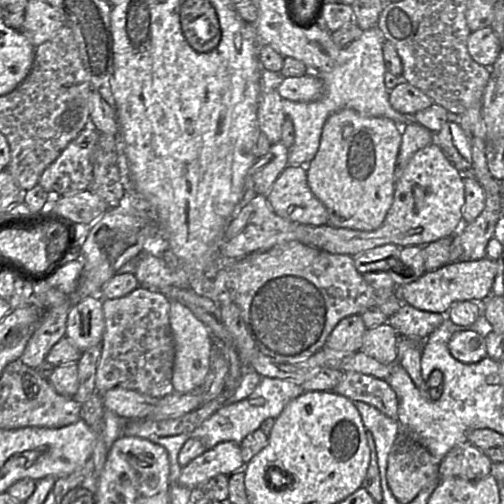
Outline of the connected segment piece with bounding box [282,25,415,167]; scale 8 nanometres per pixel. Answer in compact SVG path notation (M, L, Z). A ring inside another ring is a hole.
M378 25L362 31L360 36L345 47L338 58L338 64L328 72L316 73L324 84L324 95L313 102L293 102L282 98L283 111L291 119L294 128L294 143L288 151L287 166L306 166L315 157L320 144L323 126L334 113L352 109L365 117L384 117L393 120L399 129L404 129L413 116L401 114L389 103L389 90L384 84L387 71L383 58L383 44L386 41Z

